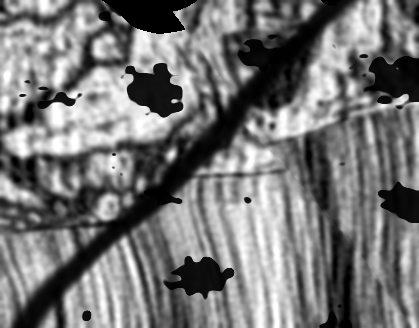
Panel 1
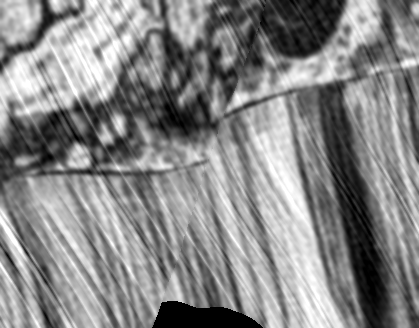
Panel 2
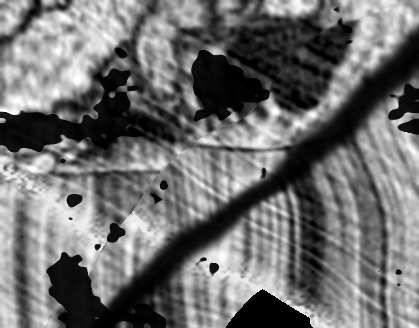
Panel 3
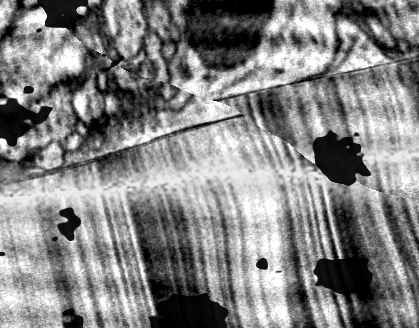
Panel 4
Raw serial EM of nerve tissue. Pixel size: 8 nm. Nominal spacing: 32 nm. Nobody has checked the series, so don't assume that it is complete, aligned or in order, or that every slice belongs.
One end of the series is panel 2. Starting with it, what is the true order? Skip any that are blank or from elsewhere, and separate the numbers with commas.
2, 1, 3, 4

